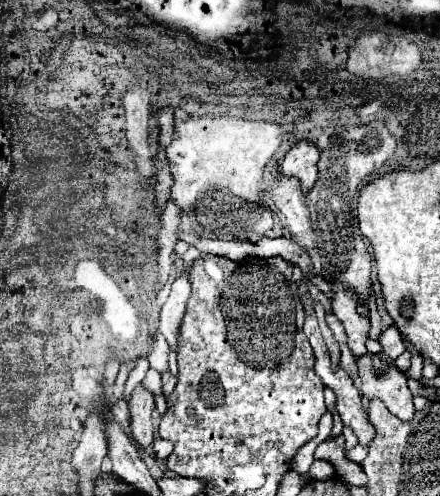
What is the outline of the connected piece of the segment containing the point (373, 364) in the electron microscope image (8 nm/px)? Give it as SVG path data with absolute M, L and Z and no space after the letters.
M366 353L358 357L356 363L364 397L382 399L390 413L402 421L410 421L414 415L412 393L406 377L394 367L394 363L384 353Z

